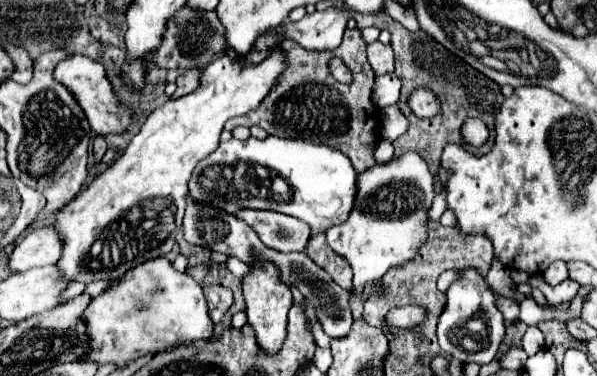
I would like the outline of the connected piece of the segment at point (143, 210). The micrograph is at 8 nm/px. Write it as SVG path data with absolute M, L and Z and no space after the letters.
M276 47L260 65L242 65L236 59L242 59L232 49L226 51L224 57L216 59L204 69L200 87L186 97L170 99L162 107L154 109L140 133L130 141L126 151L102 173L98 175L86 189L78 193L78 197L58 211L52 225L56 225L62 239L62 257L56 267L60 271L60 279L66 281L110 281L124 275L124 271L156 259L160 255L168 255L176 243L176 233L182 227L184 207L186 207L186 191L188 179L200 159L210 155L218 147L220 133L224 123L232 117L246 115L256 109L260 101L268 95L274 81L286 67L286 55L280 47Z

